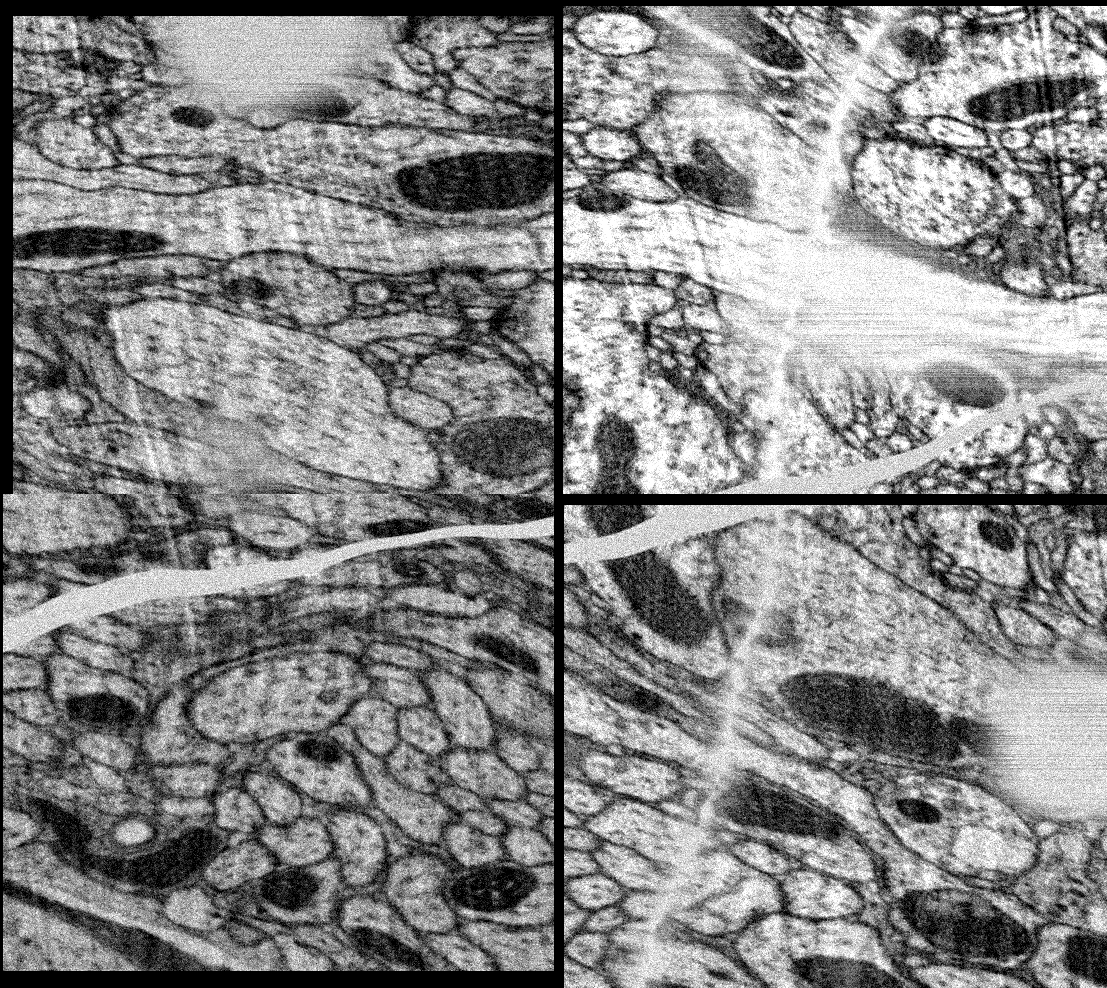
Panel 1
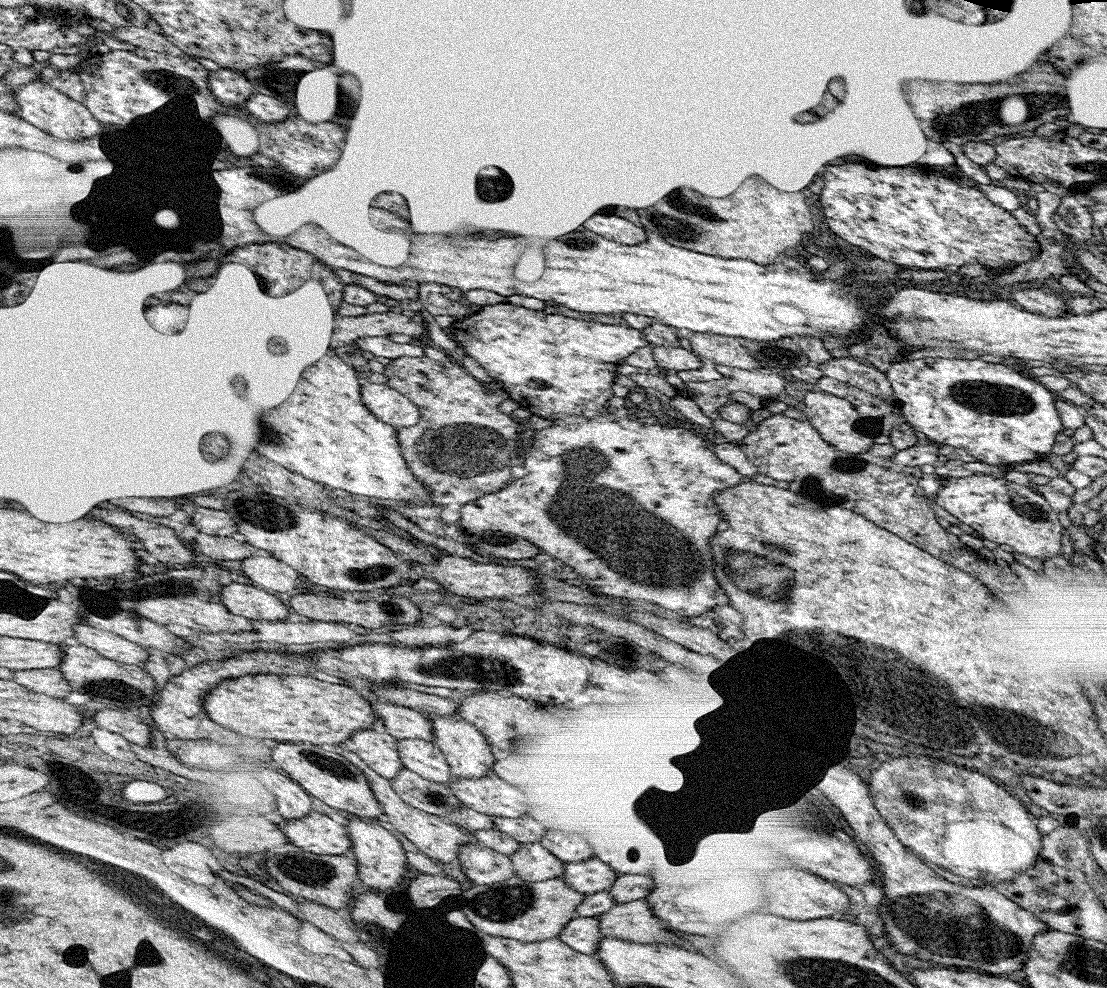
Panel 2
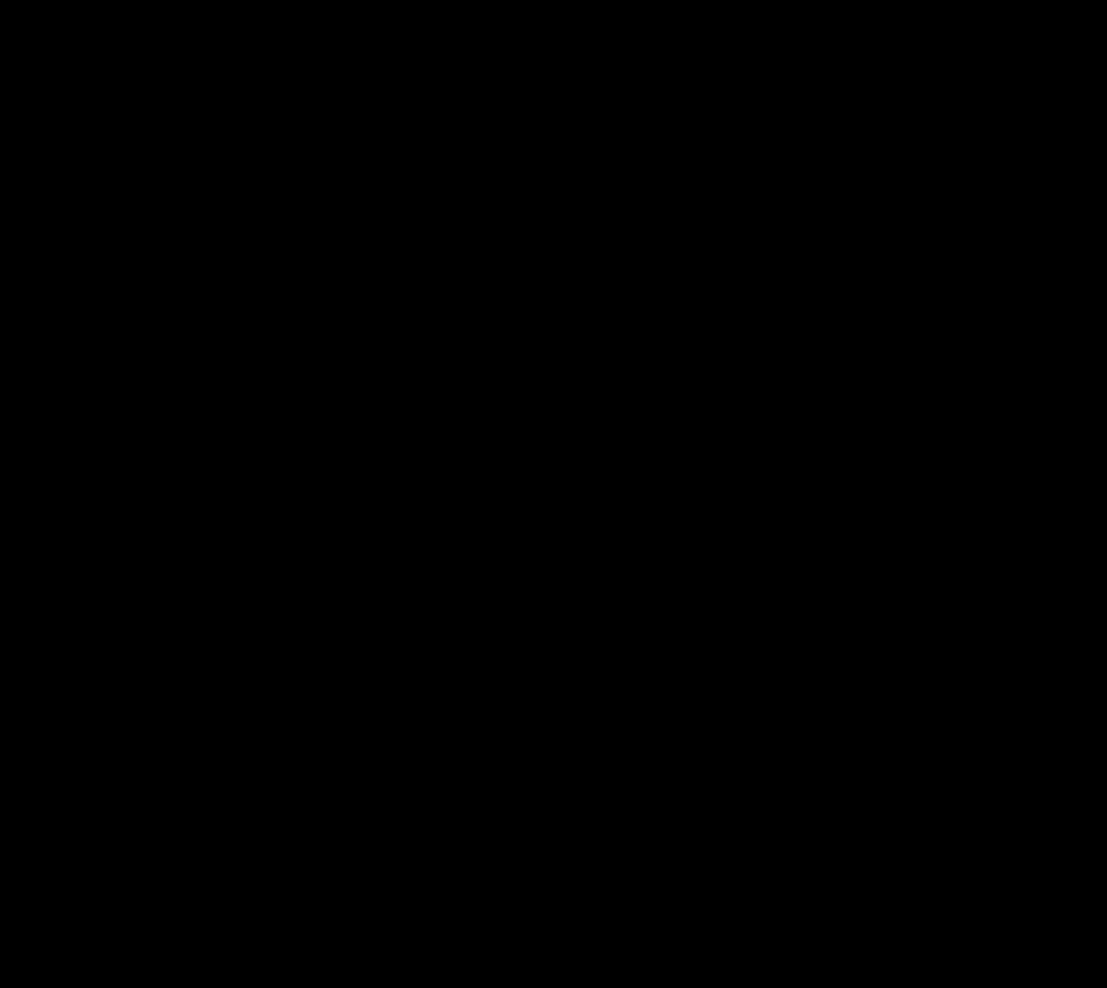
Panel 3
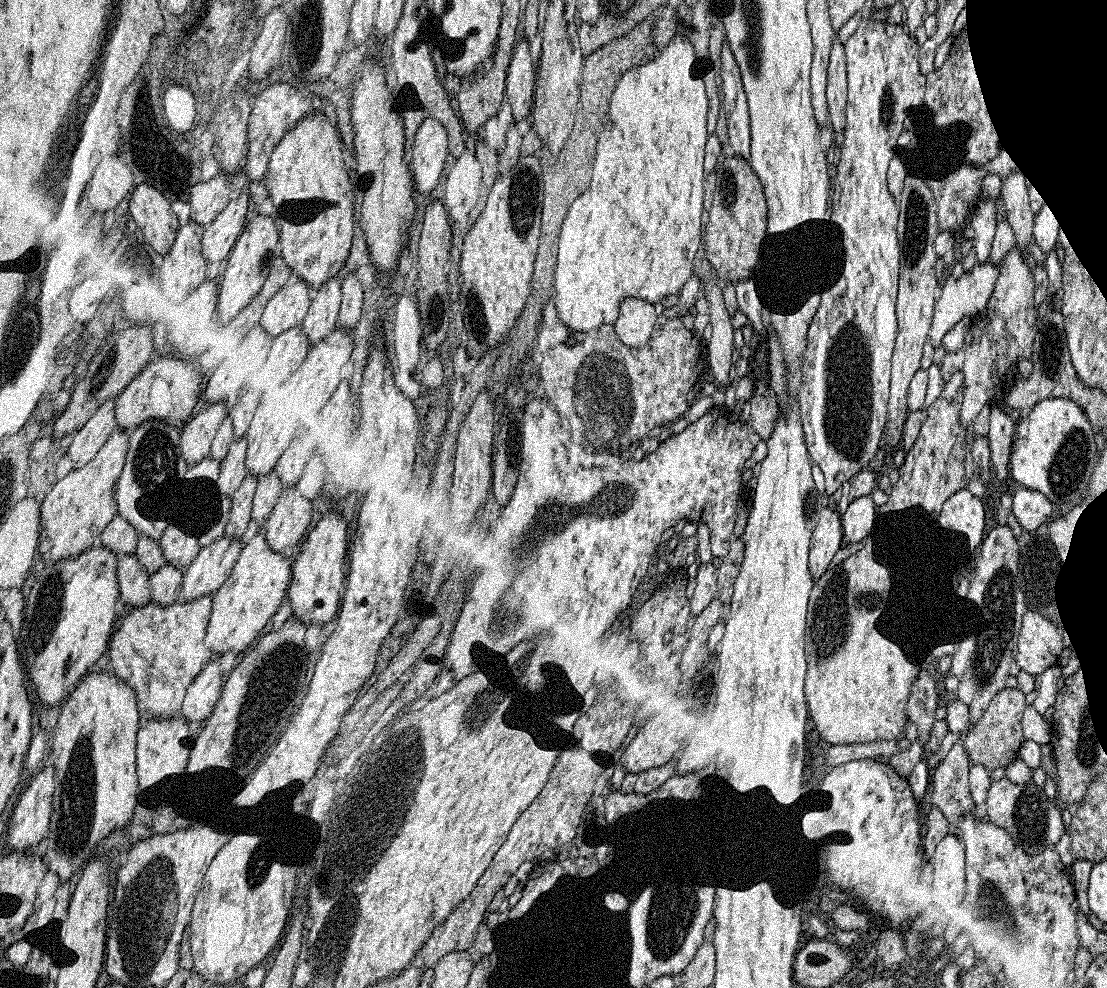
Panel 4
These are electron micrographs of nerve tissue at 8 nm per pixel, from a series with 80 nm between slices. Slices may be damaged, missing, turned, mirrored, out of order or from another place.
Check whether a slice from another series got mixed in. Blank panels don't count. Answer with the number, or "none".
none

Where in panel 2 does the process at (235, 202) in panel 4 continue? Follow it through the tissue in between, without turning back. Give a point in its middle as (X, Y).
(293, 802)

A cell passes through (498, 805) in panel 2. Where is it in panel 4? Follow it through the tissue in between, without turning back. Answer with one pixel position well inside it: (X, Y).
(272, 423)

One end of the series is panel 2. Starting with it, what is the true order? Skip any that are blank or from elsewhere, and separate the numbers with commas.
2, 1, 4

